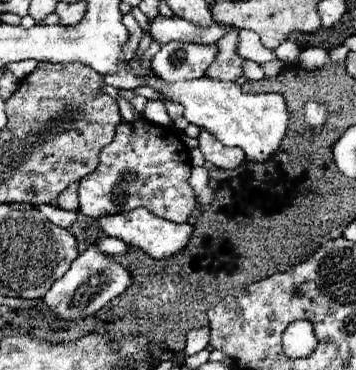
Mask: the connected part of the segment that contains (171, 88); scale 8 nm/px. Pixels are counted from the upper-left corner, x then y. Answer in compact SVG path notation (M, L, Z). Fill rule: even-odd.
M139 51L133 53L129 67L133 75L145 87L153 87L157 93L163 95L163 101L175 101L183 105L183 117L207 131L211 131L223 145L241 147L249 161L267 161L279 147L285 131L287 131L287 109L283 95L265 93L265 95L251 95L243 93L241 85L235 81L215 81L213 77L199 77L191 81L177 81L165 83L153 71L151 75L143 73L143 57Z

